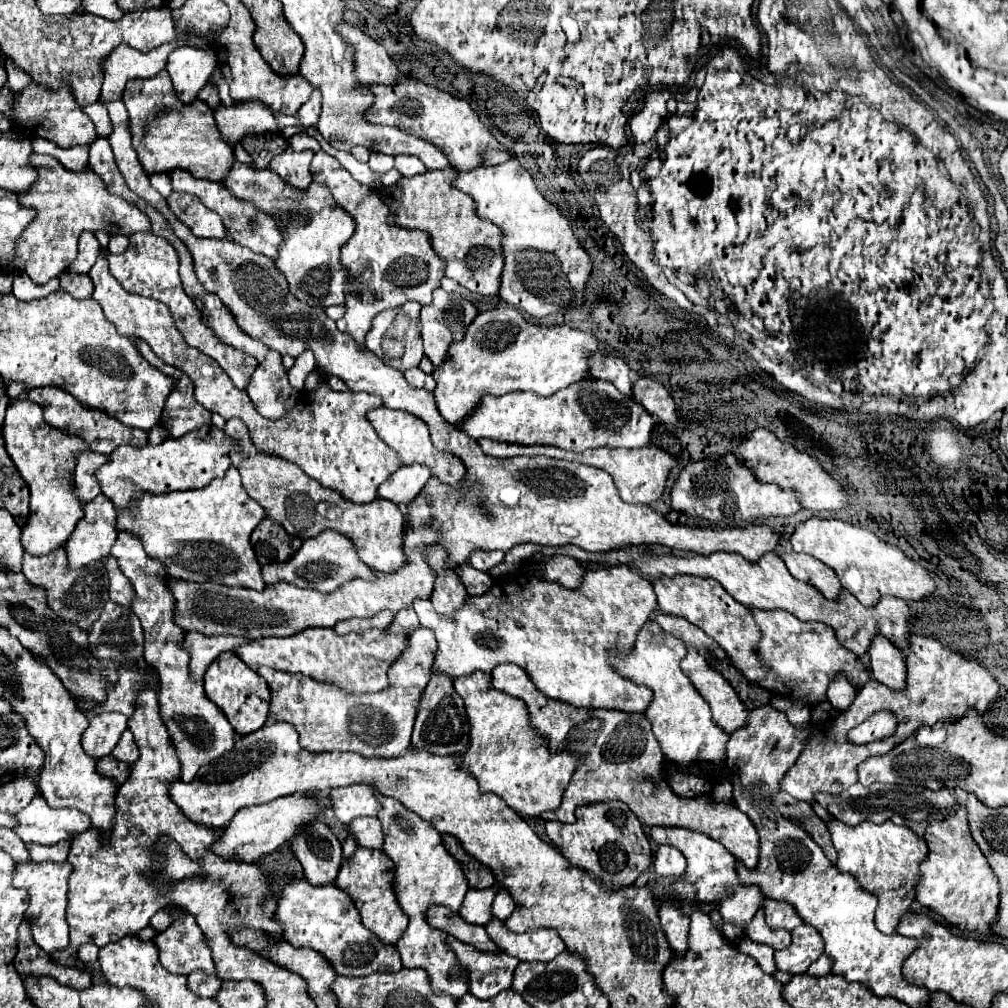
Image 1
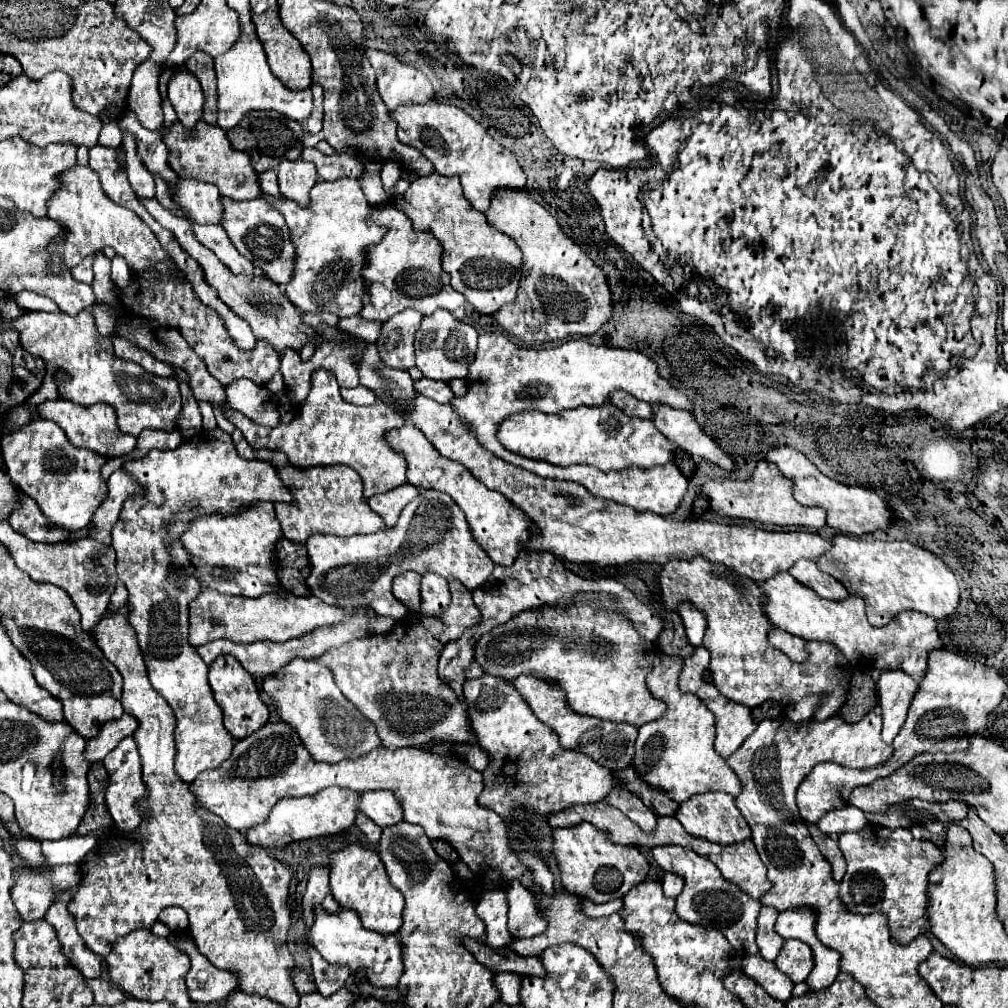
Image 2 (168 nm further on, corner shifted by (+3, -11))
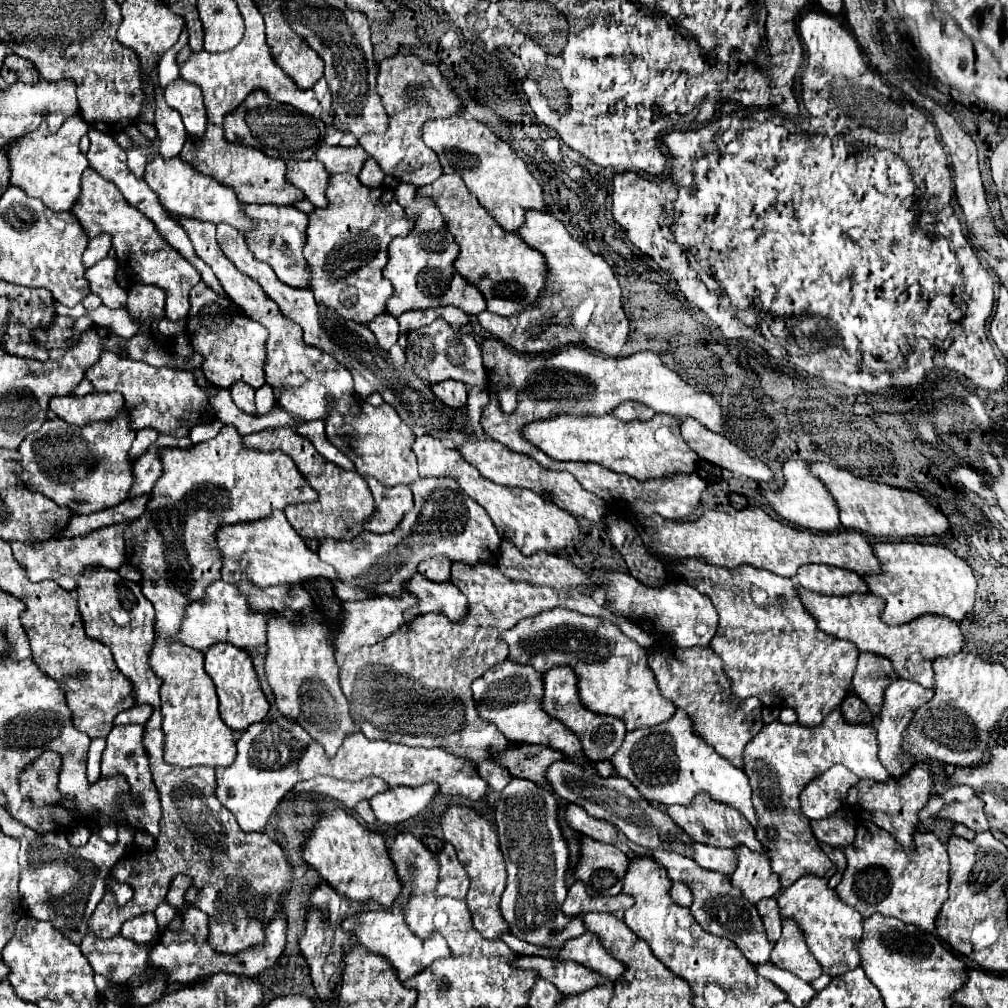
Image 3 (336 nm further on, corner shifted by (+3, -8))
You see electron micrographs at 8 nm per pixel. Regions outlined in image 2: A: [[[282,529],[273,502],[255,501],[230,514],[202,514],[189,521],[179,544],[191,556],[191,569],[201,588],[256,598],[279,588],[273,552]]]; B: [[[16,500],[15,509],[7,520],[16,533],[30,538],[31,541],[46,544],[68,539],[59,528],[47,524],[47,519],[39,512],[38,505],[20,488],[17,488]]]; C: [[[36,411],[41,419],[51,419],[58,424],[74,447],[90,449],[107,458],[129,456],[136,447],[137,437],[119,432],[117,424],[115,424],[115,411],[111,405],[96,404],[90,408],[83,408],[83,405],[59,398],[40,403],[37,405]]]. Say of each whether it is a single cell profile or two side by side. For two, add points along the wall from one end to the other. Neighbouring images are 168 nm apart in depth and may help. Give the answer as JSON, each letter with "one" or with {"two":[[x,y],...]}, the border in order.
{"A":"one","B":"one","C":"one"}

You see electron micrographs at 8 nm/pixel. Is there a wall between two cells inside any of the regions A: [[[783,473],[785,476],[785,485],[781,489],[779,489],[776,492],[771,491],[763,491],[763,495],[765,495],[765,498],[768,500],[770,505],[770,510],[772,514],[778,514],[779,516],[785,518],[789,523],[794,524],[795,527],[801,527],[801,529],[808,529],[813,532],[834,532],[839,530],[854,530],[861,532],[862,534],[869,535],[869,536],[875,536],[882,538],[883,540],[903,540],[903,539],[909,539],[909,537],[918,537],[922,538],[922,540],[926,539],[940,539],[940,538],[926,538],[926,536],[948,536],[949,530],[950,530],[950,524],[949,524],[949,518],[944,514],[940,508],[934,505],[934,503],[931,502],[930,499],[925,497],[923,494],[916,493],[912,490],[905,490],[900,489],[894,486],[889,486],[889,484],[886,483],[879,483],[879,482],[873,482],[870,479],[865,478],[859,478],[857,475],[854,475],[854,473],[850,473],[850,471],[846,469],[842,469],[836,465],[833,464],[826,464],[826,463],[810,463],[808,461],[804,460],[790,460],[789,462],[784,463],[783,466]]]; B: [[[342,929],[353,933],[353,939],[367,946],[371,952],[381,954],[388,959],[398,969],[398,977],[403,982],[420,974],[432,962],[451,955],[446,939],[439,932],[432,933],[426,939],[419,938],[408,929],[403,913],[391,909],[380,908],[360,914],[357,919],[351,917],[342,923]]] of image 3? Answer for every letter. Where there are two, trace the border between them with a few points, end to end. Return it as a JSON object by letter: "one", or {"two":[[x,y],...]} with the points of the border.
{"A":{"two":[[811,463],[810,471],[824,483],[825,488],[832,495],[836,503],[842,529]]},"B":"one"}

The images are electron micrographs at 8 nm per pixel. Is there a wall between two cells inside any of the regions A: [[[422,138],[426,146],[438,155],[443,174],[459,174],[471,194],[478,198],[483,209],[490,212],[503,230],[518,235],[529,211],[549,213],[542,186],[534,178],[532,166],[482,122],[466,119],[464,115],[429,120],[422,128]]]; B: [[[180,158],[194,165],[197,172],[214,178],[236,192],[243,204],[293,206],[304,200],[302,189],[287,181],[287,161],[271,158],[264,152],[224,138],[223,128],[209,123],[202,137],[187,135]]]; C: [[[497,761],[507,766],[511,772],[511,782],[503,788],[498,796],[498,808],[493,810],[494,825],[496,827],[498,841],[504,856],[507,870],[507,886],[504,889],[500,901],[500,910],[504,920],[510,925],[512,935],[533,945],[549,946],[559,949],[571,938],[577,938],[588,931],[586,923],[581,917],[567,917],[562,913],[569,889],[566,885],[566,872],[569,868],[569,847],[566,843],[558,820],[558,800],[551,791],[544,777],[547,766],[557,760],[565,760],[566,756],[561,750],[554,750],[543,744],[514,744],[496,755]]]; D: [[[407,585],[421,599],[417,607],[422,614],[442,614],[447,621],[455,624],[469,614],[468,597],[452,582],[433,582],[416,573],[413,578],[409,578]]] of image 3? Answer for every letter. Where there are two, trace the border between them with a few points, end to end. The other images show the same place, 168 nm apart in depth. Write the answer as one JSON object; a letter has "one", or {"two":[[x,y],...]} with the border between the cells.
{"A":"one","B":"one","C":{"two":[[512,778],[514,776],[525,777],[537,782],[550,791]]},"D":"one"}

